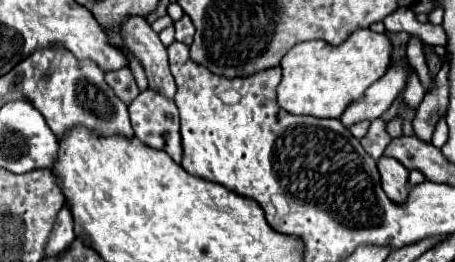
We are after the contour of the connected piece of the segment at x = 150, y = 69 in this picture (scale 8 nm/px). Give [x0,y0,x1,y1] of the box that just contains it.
[122,16,176,98]

